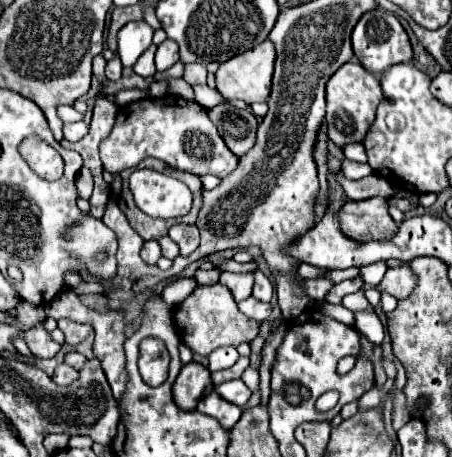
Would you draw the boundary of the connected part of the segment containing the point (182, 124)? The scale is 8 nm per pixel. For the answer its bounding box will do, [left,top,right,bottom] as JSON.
[100,94,238,178]

